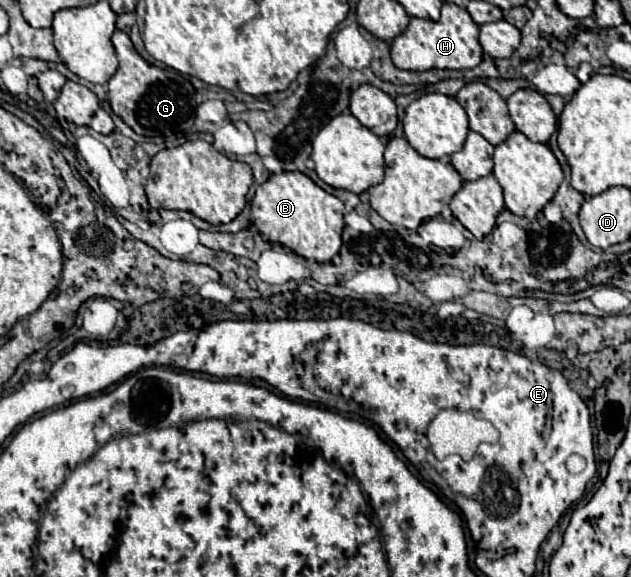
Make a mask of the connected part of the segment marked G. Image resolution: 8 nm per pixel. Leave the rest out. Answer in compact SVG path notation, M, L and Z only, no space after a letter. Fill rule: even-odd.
M116 30L112 36L120 68L108 82L108 98L116 116L120 116L140 136L164 136L168 146L182 144L192 130L196 112L196 90L186 76L148 64L132 46L126 32Z

